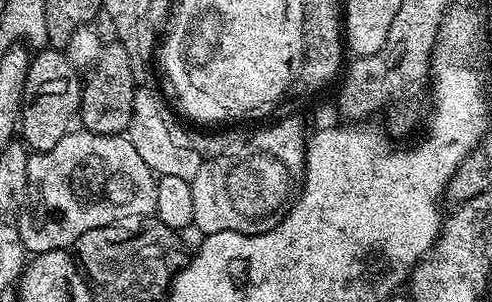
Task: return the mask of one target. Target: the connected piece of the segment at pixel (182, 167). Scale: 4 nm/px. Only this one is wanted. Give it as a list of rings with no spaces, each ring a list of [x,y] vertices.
[[[141,84],[133,91],[133,111],[127,131],[128,140],[131,144],[135,144],[135,152],[139,152],[143,164],[147,164],[147,168],[151,168],[154,174],[158,176],[179,176],[181,179],[192,183],[195,172],[199,172],[203,159],[194,149],[189,149],[189,146],[186,145],[185,135],[181,134],[180,131],[182,123],[179,121],[174,107],[172,105],[169,107],[165,103],[164,96],[159,91],[152,90],[151,87],[152,85],[149,84]]]

